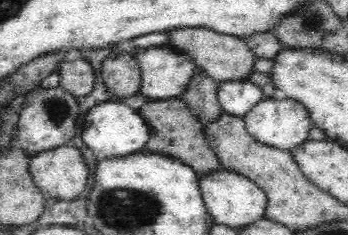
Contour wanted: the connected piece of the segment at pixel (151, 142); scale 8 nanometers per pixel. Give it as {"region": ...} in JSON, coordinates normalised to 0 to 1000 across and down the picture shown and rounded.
{"region":[[[517,413],[428,430],[399,460],[399,481],[428,540],[428,591],[411,626],[417,643],[477,655],[520,681],[557,719],[569,757],[635,715],[626,668],[618,664],[618,647],[606,638],[592,583],[583,579],[580,523]]]}

